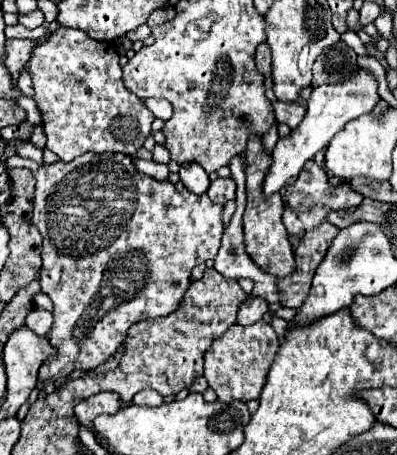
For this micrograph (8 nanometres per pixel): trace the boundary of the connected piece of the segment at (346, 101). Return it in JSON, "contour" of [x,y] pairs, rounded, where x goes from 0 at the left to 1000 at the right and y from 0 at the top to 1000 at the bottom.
{"contour":[[[897,149],[897,158],[887,167],[877,167],[877,176],[861,176],[856,185],[796,189],[776,220],[776,237],[771,237],[771,255],[766,255],[761,273],[746,286],[736,286],[736,295],[725,303],[705,303],[695,325],[685,330],[685,365],[665,396],[665,426],[680,431],[680,426],[700,422],[710,409],[736,404],[751,391],[751,378],[761,374],[766,356],[786,352],[786,343],[801,330],[811,330],[836,308],[836,299],[872,277],[872,268],[882,268],[922,246],[937,246],[937,237],[952,224],[957,224],[952,180],[927,154],[912,154],[912,149]]]}

